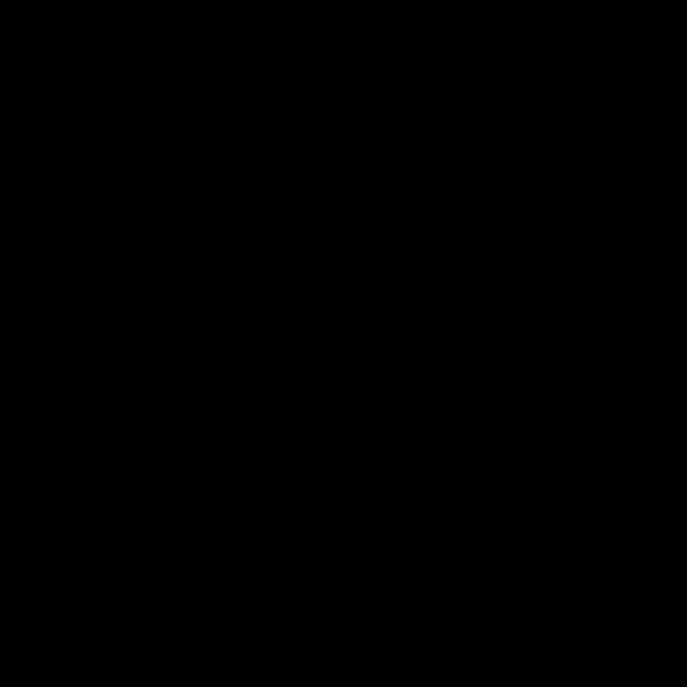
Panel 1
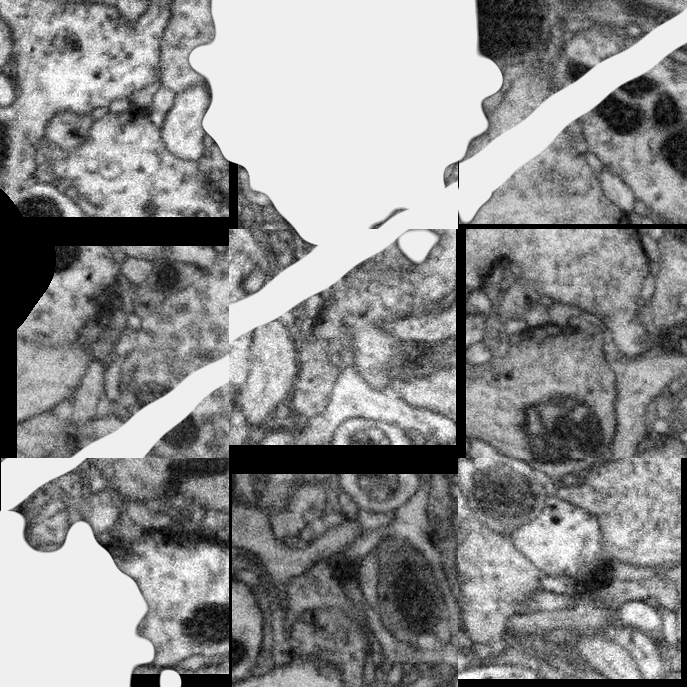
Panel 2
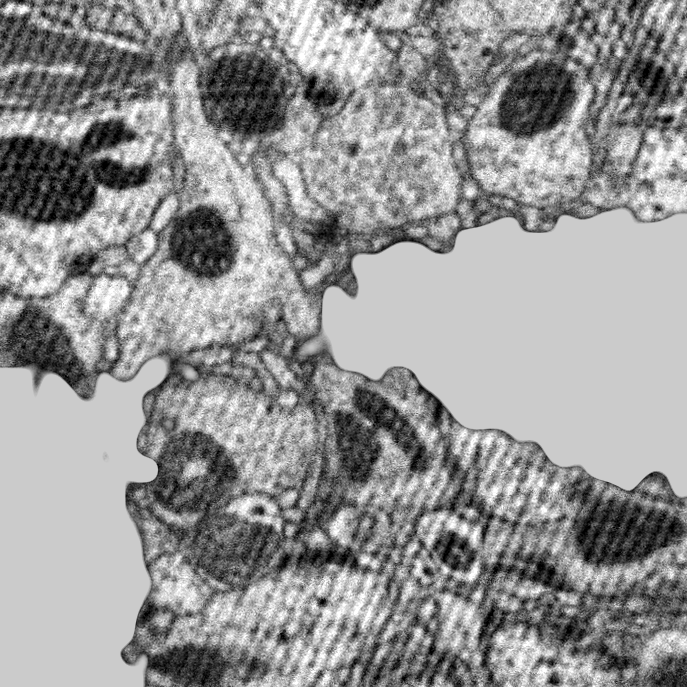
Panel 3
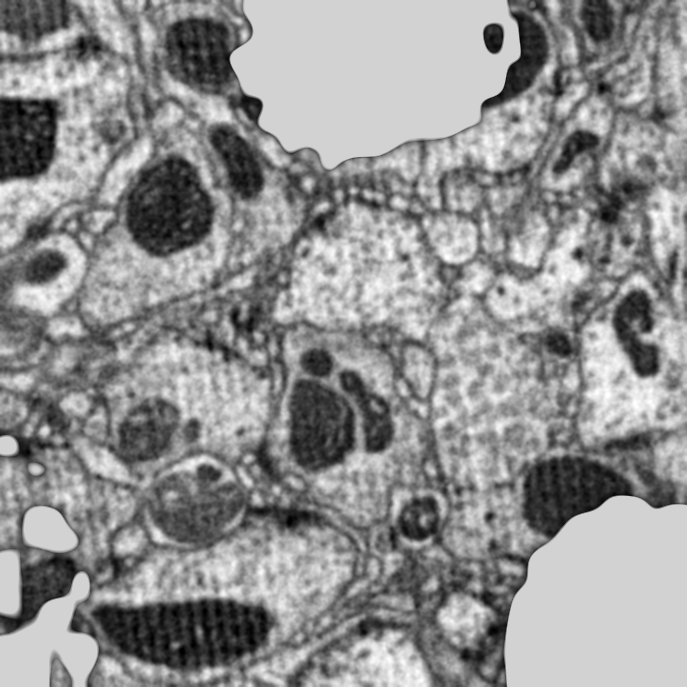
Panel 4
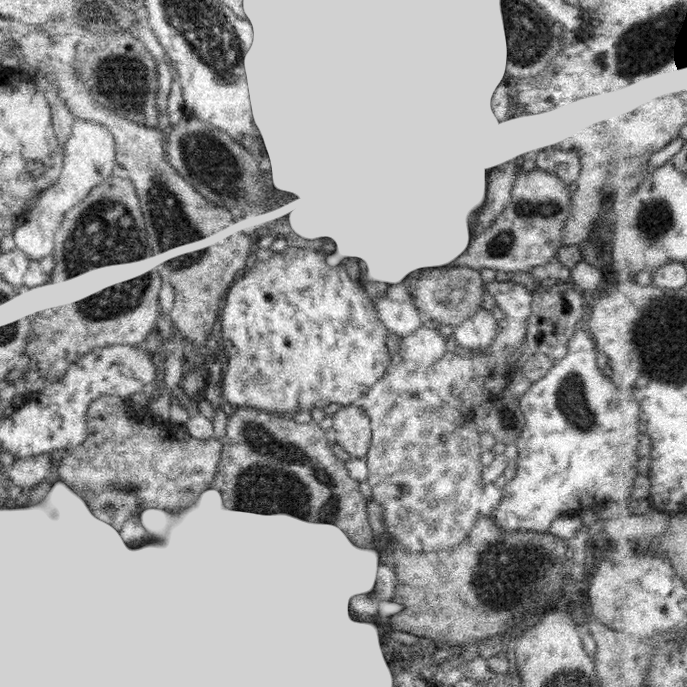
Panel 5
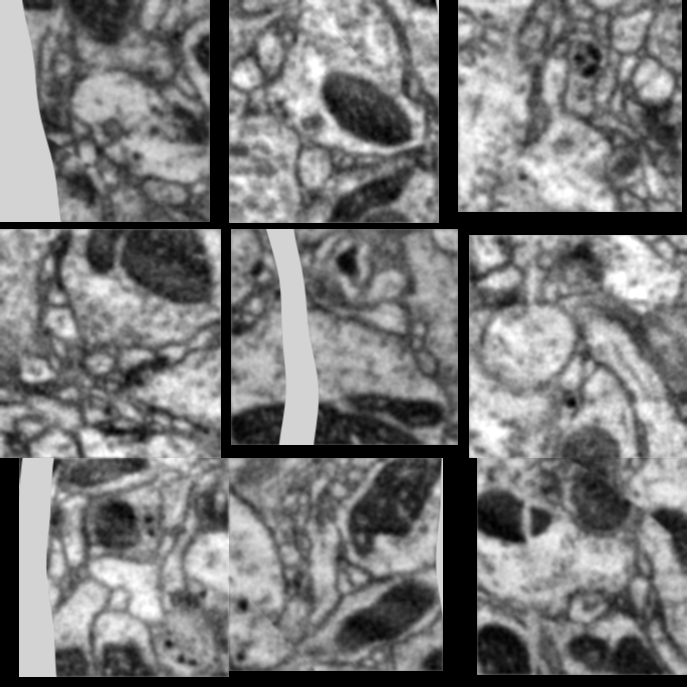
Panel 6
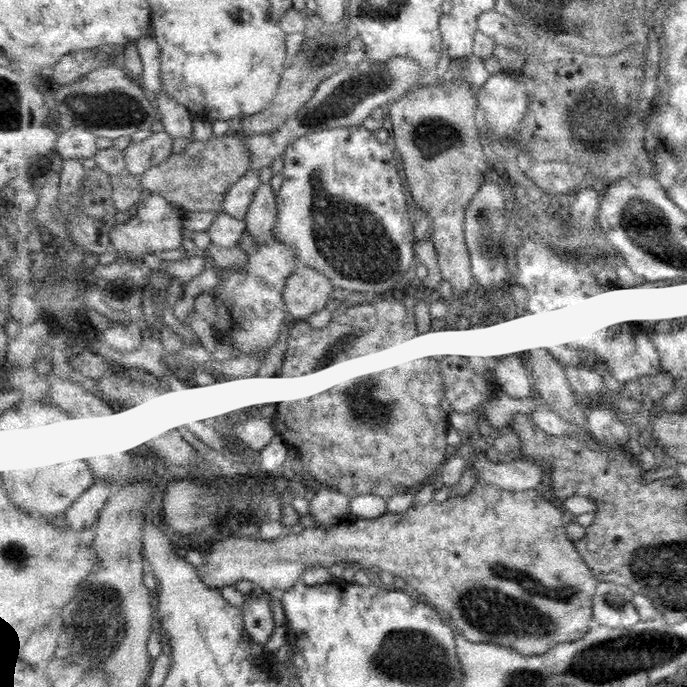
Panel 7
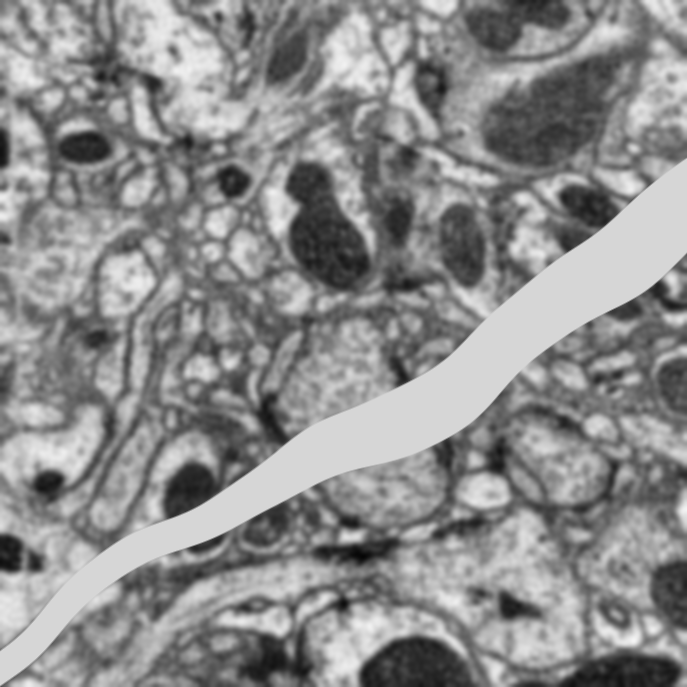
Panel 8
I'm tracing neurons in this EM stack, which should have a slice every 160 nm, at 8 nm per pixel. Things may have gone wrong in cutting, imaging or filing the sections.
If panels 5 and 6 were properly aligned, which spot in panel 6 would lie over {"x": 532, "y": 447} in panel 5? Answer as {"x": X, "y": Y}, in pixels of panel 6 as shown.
{"x": 607, "y": 188}

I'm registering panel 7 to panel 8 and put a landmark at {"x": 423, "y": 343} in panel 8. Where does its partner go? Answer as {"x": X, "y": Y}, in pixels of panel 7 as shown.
{"x": 447, "y": 363}

